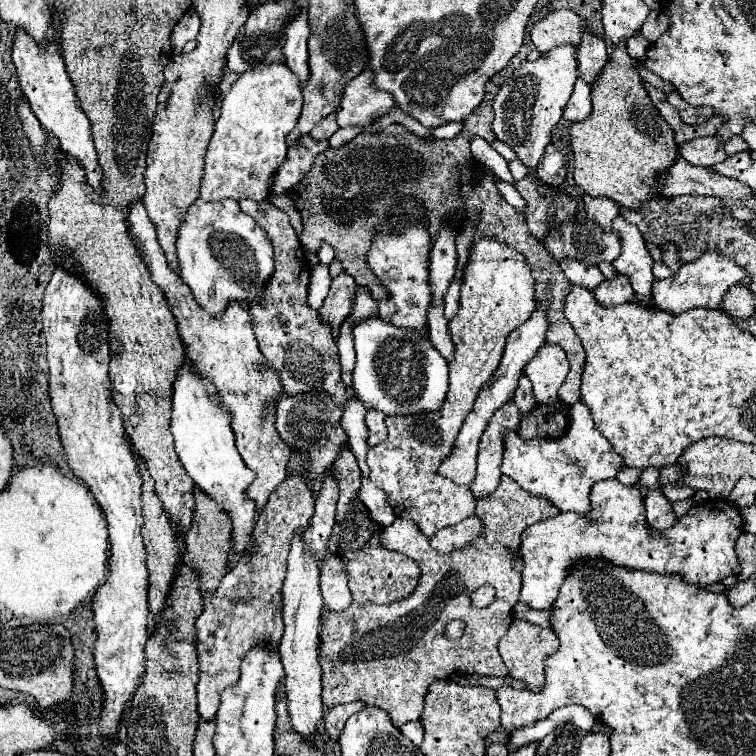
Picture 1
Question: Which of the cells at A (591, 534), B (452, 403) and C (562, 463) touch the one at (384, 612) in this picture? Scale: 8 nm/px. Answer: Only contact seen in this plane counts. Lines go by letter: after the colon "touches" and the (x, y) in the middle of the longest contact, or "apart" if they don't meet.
A: touches (530, 526)
B: touches (416, 523)
C: touches (530, 492)

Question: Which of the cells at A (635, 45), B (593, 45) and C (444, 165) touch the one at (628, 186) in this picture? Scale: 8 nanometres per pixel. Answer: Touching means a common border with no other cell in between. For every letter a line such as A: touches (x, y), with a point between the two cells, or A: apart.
A: touches (627, 51)
B: touches (602, 66)
C: apart

